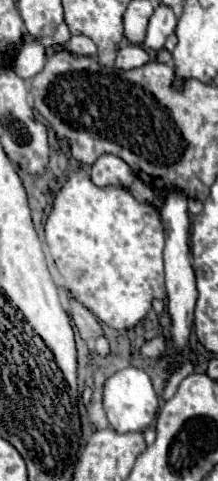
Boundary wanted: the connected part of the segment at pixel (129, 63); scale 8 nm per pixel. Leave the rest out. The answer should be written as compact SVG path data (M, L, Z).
M128 45L128 47L122 47L118 51L118 57L116 57L116 69L136 69L136 67L142 67L150 61L148 53L140 47L140 45Z

